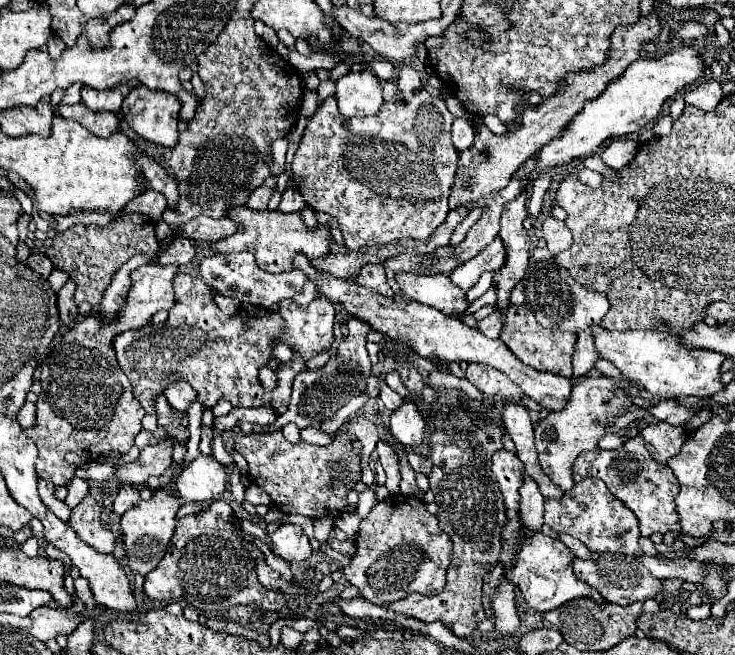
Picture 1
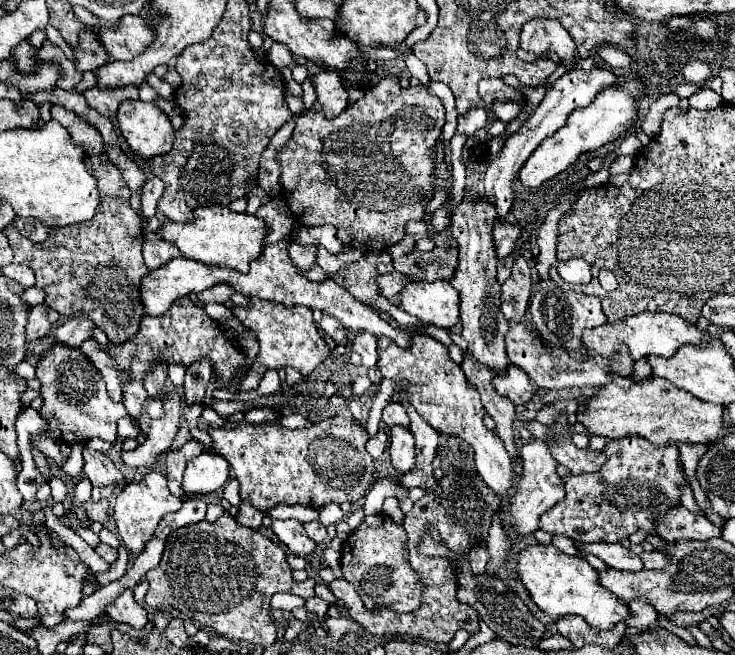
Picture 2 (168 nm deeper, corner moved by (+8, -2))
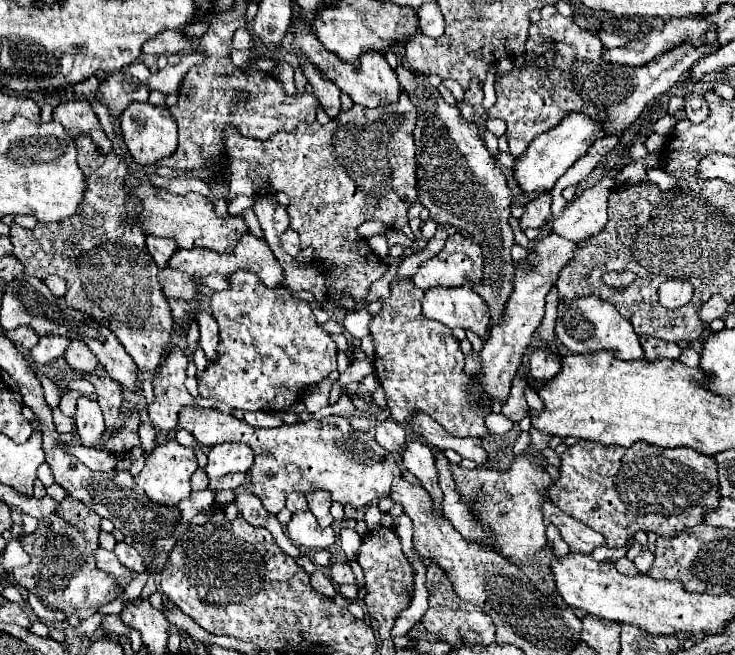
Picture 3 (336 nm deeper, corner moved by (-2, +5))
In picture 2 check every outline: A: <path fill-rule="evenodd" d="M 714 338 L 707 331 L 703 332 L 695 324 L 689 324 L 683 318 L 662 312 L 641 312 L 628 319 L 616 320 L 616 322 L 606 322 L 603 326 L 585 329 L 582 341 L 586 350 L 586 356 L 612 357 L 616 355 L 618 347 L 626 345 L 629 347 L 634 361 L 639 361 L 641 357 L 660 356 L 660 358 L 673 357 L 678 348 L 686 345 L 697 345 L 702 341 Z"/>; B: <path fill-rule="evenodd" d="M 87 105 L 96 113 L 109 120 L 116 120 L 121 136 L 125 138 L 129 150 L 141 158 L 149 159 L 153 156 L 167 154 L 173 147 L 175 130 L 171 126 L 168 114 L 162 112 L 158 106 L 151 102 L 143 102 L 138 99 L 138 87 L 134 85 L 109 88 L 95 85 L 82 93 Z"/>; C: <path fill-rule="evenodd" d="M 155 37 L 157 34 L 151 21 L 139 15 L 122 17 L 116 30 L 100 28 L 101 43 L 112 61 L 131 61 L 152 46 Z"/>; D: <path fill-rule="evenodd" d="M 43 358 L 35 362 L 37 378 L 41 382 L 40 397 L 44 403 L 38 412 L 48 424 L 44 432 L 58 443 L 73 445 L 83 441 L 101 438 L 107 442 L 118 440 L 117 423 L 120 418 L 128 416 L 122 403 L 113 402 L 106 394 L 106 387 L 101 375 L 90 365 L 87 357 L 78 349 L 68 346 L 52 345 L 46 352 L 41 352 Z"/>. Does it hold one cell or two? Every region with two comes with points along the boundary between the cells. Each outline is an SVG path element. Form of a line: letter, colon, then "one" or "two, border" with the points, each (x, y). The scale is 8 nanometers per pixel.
A: one
B: two, border (137, 99), (124, 101), (116, 109), (116, 119)
C: one
D: one

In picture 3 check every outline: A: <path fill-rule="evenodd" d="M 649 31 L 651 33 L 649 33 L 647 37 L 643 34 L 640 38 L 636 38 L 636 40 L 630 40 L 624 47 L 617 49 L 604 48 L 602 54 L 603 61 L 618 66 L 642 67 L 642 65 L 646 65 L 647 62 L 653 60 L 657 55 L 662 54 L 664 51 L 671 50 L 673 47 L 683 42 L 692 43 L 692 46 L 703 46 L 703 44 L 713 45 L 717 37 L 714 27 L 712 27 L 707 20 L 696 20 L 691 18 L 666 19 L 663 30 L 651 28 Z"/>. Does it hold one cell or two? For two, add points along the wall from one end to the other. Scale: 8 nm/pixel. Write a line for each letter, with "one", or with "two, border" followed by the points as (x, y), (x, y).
A: one

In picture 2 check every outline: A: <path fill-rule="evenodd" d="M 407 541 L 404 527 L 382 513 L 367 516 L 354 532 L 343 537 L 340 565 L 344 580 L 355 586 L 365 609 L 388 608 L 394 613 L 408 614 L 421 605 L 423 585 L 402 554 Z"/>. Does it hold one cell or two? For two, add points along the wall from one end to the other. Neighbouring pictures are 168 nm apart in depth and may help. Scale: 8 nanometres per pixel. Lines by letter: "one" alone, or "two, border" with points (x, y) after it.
A: one

